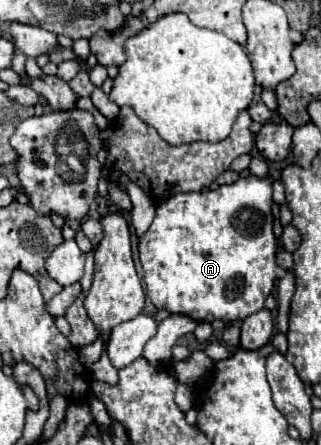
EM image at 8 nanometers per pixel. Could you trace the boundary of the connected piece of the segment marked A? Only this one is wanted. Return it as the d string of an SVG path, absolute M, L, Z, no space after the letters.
M254 175L246 179L238 179L232 185L222 185L214 191L202 191L202 193L176 193L168 201L164 201L156 209L156 217L150 225L150 229L140 237L140 261L144 267L144 281L146 281L146 293L156 309L166 309L170 313L182 313L192 317L194 321L214 321L222 319L224 323L242 321L248 315L260 311L264 307L264 299L274 289L274 283L278 279L278 265L276 265L276 237L272 233L272 181L270 179L258 179Z

